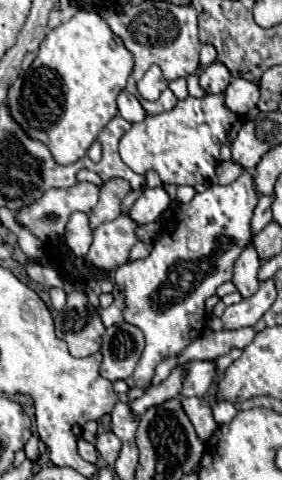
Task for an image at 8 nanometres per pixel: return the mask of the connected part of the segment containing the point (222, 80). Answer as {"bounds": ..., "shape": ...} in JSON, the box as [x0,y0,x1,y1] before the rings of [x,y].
{"bounds":[199,61,233,95],"shape":[[[215,61],[215,63],[211,63],[209,67],[205,67],[205,69],[201,71],[199,79],[201,79],[201,87],[203,87],[209,95],[219,95],[219,93],[223,93],[223,91],[227,89],[227,85],[231,83],[233,77],[231,77],[229,69],[227,69],[223,63]]]}

